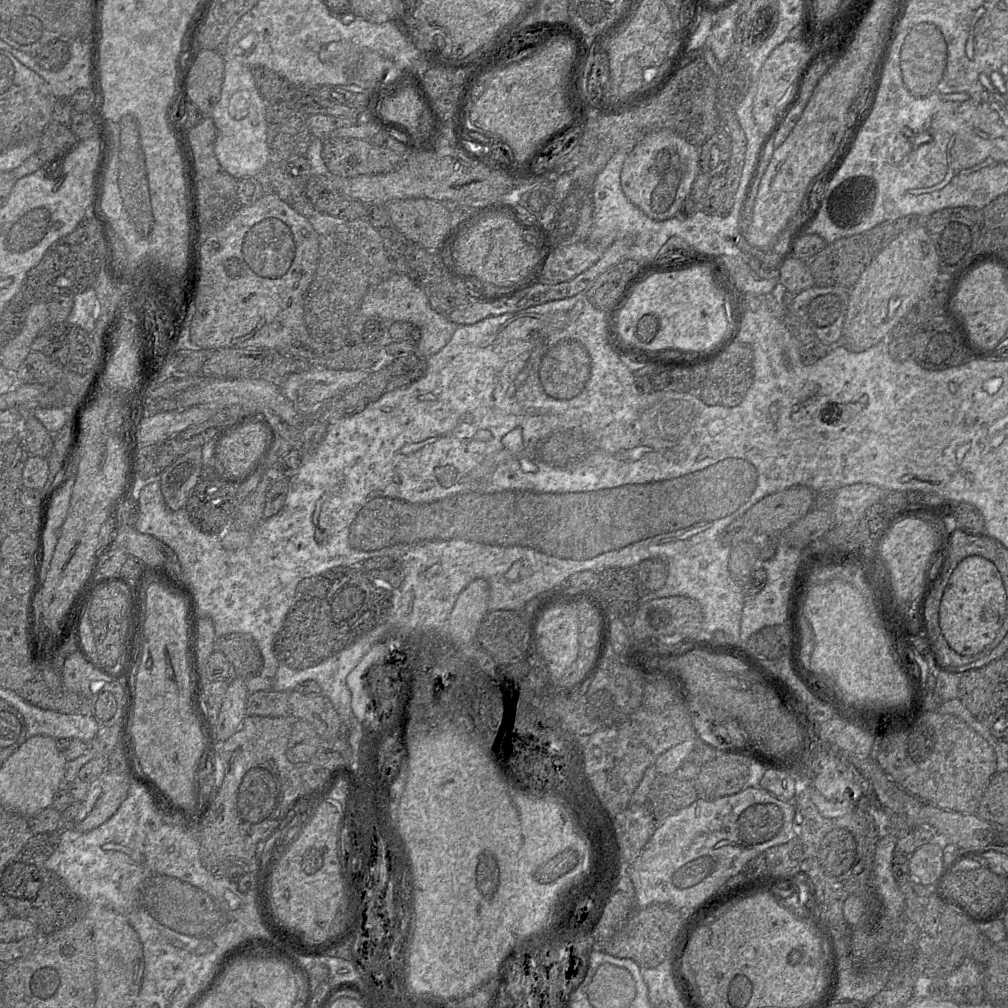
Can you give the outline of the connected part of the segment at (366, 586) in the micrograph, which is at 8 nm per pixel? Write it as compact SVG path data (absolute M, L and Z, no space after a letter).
M398 563L386 571L363 572L358 567L335 567L325 573L302 580L296 589L297 602L289 611L274 641L274 654L280 665L292 669L306 669L347 648L362 634L384 620L391 607L392 591L402 582L402 569Z

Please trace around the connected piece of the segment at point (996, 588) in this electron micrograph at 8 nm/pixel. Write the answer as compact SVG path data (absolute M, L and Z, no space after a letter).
M980 556L963 558L942 594L939 625L948 646L961 656L980 653L993 642L1006 615L1006 592L996 566Z

